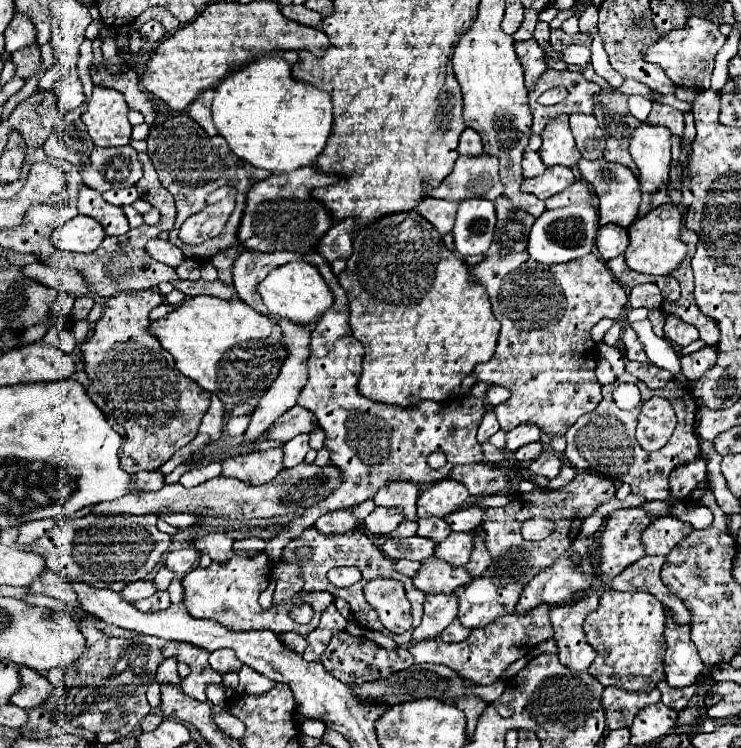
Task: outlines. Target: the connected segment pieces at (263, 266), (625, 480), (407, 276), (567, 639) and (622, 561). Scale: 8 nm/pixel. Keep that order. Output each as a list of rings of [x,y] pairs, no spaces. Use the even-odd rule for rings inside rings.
[[[255,250],[243,252],[237,256],[237,260],[233,262],[233,282],[235,282],[235,290],[237,296],[241,300],[245,300],[251,308],[255,308],[257,312],[275,318],[269,314],[269,310],[263,306],[261,296],[257,292],[257,284],[261,282],[261,278],[265,278],[269,274],[269,270],[285,264],[301,259],[299,252],[274,251],[271,254],[261,254]]]
[[[625,372],[623,376],[617,378],[615,384],[603,386],[603,400],[599,402],[599,406],[593,412],[581,416],[577,420],[577,424],[573,424],[573,428],[567,430],[567,434],[565,434],[565,438],[567,438],[565,456],[567,456],[567,460],[571,462],[573,468],[591,470],[591,472],[609,476],[609,478],[613,478],[613,480],[617,480],[621,484],[629,484],[631,486],[631,494],[643,496],[649,501],[667,500],[671,496],[669,482],[667,482],[667,472],[671,472],[679,464],[695,460],[699,456],[699,442],[697,442],[697,436],[693,432],[693,424],[695,424],[693,416],[695,416],[695,412],[689,412],[689,408],[695,410],[695,402],[689,400],[687,394],[679,394],[679,396],[671,394],[671,392],[689,392],[687,388],[677,386],[673,380],[665,388],[651,390],[641,380],[637,380],[635,376]],[[621,382],[637,384],[639,390],[641,390],[641,402],[647,402],[651,396],[663,396],[675,408],[675,414],[677,414],[679,420],[677,420],[677,426],[673,430],[671,440],[661,450],[645,452],[639,446],[639,442],[635,440],[635,426],[637,426],[639,408],[629,410],[629,412],[619,410],[617,404],[613,402],[613,398],[611,398],[611,392],[613,392],[615,384],[621,384]]]
[[[417,210],[413,212],[397,212],[389,216],[381,216],[369,226],[363,226],[355,238],[353,238],[353,254],[347,260],[345,272],[339,274],[339,284],[345,288],[347,296],[351,296],[349,304],[349,324],[353,330],[353,336],[363,342],[365,356],[363,356],[363,374],[359,380],[359,392],[375,402],[385,404],[397,404],[397,406],[415,406],[417,400],[435,400],[435,402],[447,402],[460,395],[461,380],[475,368],[477,362],[487,362],[497,346],[497,334],[499,334],[499,322],[495,320],[489,304],[489,296],[481,284],[477,284],[471,278],[469,266],[455,256],[455,252],[447,250],[443,244],[443,236],[429,224]]]
[[[589,592],[585,598],[573,604],[553,606],[549,612],[551,626],[555,630],[553,638],[557,642],[559,660],[569,670],[587,670],[597,656],[595,648],[585,640],[583,632],[583,622],[587,614],[593,612],[597,606],[599,606],[597,594]]]
[[[629,508],[629,510],[615,510],[609,514],[609,518],[605,520],[605,528],[601,532],[597,532],[597,554],[599,554],[599,572],[603,578],[613,580],[617,574],[621,574],[629,564],[637,562],[641,556],[645,556],[643,552],[643,544],[641,544],[641,532],[647,528],[647,524],[653,520],[655,516],[645,514],[639,508]]]

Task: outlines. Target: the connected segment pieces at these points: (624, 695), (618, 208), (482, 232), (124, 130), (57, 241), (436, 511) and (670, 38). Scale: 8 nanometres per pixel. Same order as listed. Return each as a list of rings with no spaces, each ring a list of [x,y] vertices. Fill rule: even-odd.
[[[605,688],[601,696],[605,716],[607,716],[607,728],[625,728],[631,726],[637,712],[649,704],[661,702],[661,692],[655,688],[653,692],[625,692],[619,688]]]
[[[605,158],[601,160],[579,160],[579,172],[581,176],[595,188],[595,194],[599,196],[599,224],[619,224],[623,228],[631,226],[637,220],[637,208],[639,208],[639,200],[641,200],[641,192],[639,192],[639,180],[635,178],[635,174],[625,168],[623,164],[617,162],[609,162]]]
[[[469,198],[459,202],[453,228],[455,250],[461,256],[485,254],[493,240],[495,220],[495,204],[491,200]]]
[[[95,86],[83,124],[95,146],[125,146],[131,140],[133,126],[127,120],[125,96],[117,90]]]
[[[77,214],[53,232],[53,244],[67,252],[93,252],[105,238],[103,226],[91,216]]]
[[[445,478],[421,492],[417,500],[417,514],[419,518],[427,518],[427,516],[443,518],[455,512],[467,498],[469,492],[465,486],[461,486],[461,482]]]
[[[691,16],[687,20],[685,28],[669,32],[655,46],[651,46],[645,52],[645,60],[661,66],[675,86],[689,86],[695,90],[707,90],[709,80],[711,80],[711,72],[715,68],[715,54],[719,52],[723,42],[725,42],[725,36],[719,32],[719,28],[713,22],[699,18],[699,16]]]

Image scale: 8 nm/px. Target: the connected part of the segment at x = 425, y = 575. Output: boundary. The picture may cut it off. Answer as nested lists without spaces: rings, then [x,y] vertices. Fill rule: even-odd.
[[[427,558],[413,578],[413,584],[425,594],[453,594],[457,586],[469,584],[473,578],[465,572],[465,568],[449,566],[443,560]]]

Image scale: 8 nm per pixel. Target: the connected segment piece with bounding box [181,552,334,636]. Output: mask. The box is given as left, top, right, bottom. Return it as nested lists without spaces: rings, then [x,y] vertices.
[[[259,552],[257,556],[233,556],[227,562],[211,562],[211,566],[201,568],[195,566],[189,574],[185,574],[183,588],[185,588],[185,606],[193,618],[209,618],[221,622],[225,628],[241,632],[241,630],[273,630],[273,632],[285,633],[295,632],[302,636],[309,635],[315,630],[320,622],[322,612],[334,602],[334,597],[326,591],[315,592],[313,594],[303,594],[301,600],[311,604],[314,610],[313,620],[306,624],[295,624],[289,616],[291,604],[285,602],[281,606],[271,606],[269,610],[261,610],[257,598],[261,590],[267,588],[269,584],[269,572],[271,572],[271,562],[265,556],[265,552]]]

